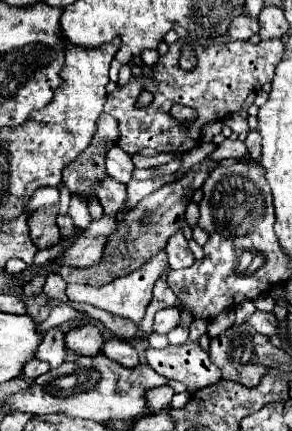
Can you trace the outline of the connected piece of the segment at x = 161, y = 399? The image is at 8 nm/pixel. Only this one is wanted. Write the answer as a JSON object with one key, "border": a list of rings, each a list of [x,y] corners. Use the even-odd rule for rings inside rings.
{"border":[[[162,385],[162,387],[156,387],[156,389],[150,389],[150,391],[146,393],[146,399],[150,401],[150,413],[160,413],[162,409],[170,407],[172,395],[174,395],[174,391],[172,391],[168,385]]]}

